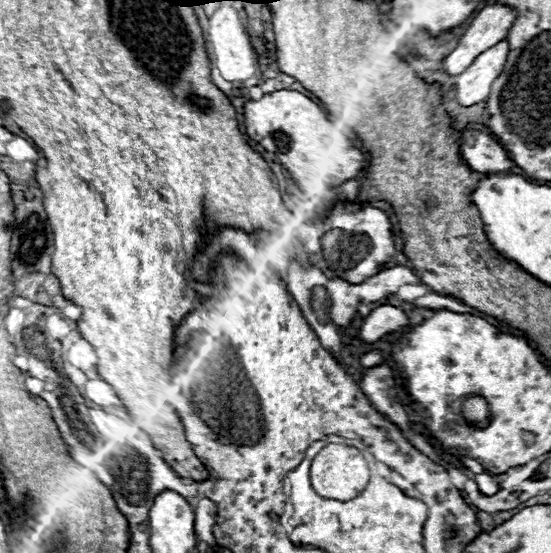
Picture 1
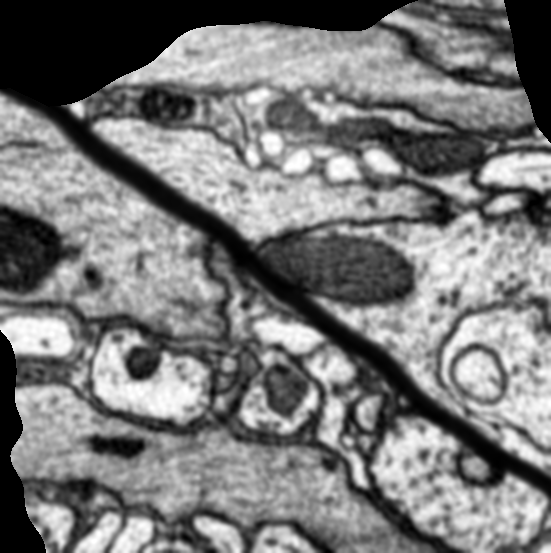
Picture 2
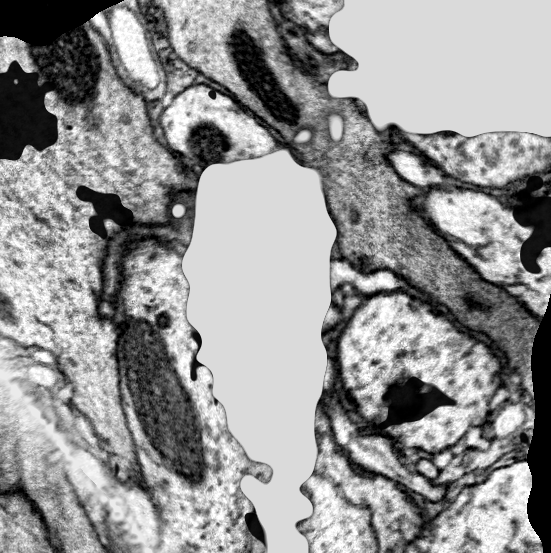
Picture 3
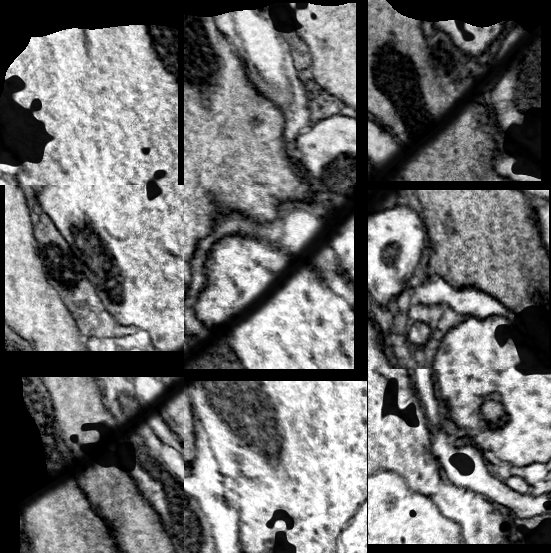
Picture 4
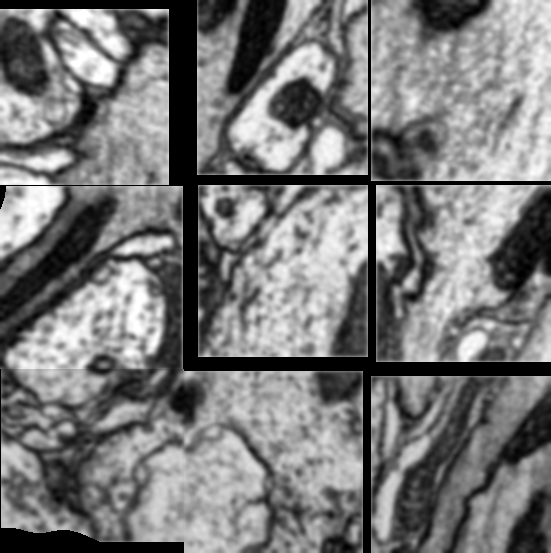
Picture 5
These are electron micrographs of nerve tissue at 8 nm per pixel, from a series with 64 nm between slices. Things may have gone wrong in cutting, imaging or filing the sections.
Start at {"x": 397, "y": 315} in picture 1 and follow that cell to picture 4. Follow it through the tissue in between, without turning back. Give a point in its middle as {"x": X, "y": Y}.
{"x": 421, "y": 333}

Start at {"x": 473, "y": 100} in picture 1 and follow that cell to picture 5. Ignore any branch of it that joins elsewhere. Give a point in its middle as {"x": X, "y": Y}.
{"x": 83, "y": 61}

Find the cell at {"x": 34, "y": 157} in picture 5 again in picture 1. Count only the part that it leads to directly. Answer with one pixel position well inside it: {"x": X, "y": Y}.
{"x": 485, "y": 155}

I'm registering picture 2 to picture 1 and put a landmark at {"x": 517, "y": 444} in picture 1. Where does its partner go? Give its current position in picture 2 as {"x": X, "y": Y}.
{"x": 527, "y": 502}

